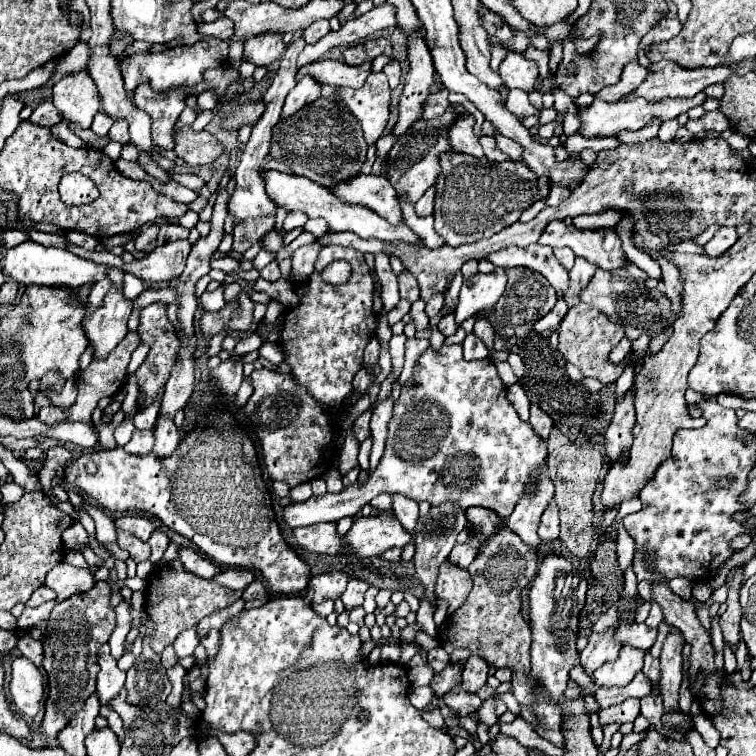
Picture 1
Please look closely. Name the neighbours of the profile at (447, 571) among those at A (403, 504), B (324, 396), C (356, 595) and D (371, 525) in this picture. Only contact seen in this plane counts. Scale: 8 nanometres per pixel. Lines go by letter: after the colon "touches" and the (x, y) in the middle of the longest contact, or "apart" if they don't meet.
A: apart
B: apart
C: apart
D: apart

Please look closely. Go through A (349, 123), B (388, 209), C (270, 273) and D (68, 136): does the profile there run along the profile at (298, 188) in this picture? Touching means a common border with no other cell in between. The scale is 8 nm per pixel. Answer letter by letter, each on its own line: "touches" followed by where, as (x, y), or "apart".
A: touches (312, 180)
B: touches (365, 207)
C: apart
D: apart

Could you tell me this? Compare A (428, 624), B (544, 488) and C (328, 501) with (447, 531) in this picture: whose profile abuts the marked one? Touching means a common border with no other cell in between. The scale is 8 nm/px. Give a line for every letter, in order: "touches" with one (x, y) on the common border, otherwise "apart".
A: touches (429, 600)
B: apart
C: touches (450, 501)

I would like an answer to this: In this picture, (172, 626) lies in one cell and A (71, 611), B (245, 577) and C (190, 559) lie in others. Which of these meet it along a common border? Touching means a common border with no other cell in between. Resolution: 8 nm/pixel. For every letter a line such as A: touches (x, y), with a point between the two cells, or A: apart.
A: apart
B: touches (226, 586)
C: touches (191, 571)

